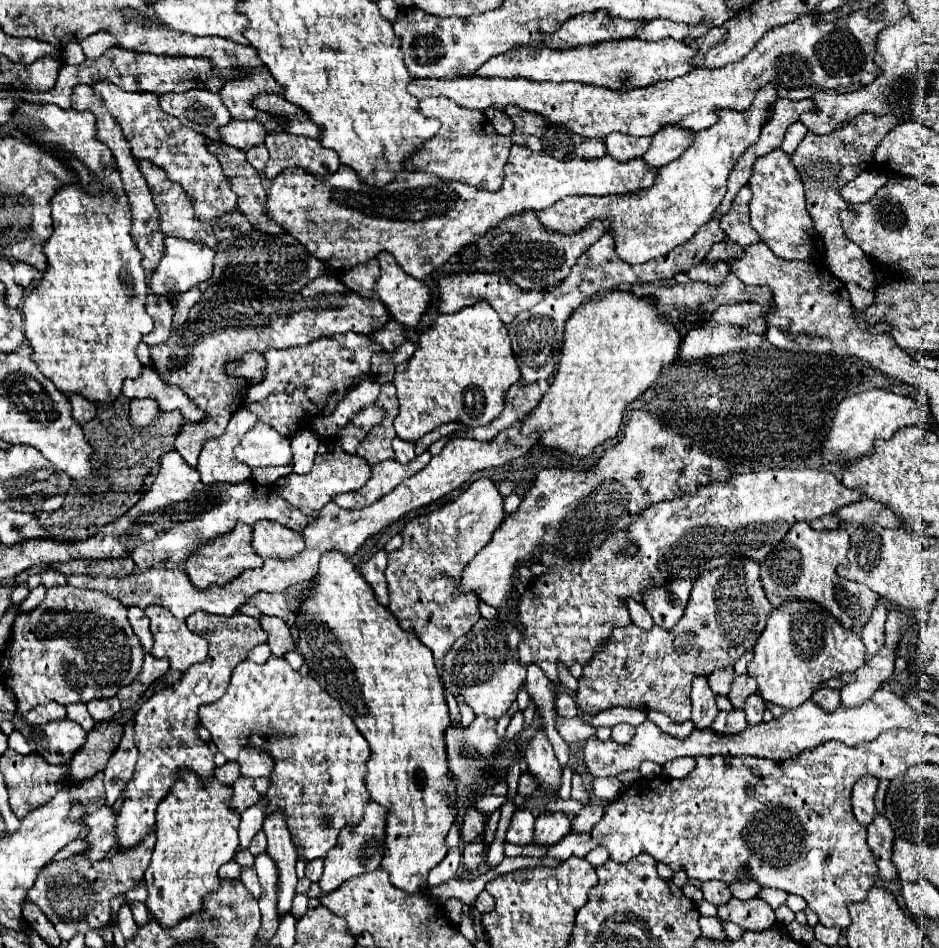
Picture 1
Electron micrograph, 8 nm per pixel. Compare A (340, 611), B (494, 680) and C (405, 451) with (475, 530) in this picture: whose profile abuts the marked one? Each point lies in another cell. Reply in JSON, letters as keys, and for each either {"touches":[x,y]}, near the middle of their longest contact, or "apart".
{"A":{"touches":[413,632]},"B":{"touches":[457,639]},"C":"apart"}

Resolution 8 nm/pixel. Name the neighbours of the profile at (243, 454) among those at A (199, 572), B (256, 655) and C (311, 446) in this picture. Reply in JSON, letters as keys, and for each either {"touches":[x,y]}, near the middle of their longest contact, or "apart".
{"A":"apart","B":"apart","C":{"touches":[291,450]}}

